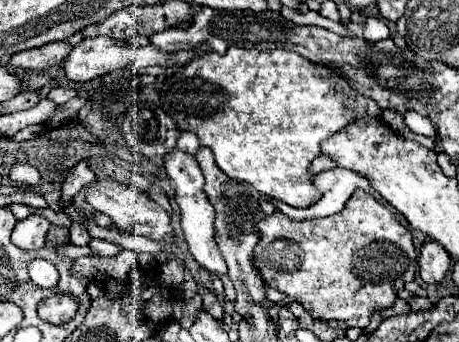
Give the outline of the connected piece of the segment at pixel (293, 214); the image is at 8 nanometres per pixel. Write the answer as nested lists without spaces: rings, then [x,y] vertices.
[[[342,168],[324,170],[324,172],[316,174],[312,178],[312,182],[322,192],[322,198],[308,208],[284,210],[282,202],[278,202],[274,198],[266,198],[266,200],[272,202],[280,214],[284,214],[292,220],[312,220],[312,218],[324,218],[324,216],[338,214],[338,210],[342,210],[342,206],[348,202],[350,194],[356,188],[362,188],[364,192],[372,190],[372,186],[370,186],[370,182],[366,182],[366,178],[362,178],[360,174],[354,174],[350,170],[342,170]]]

